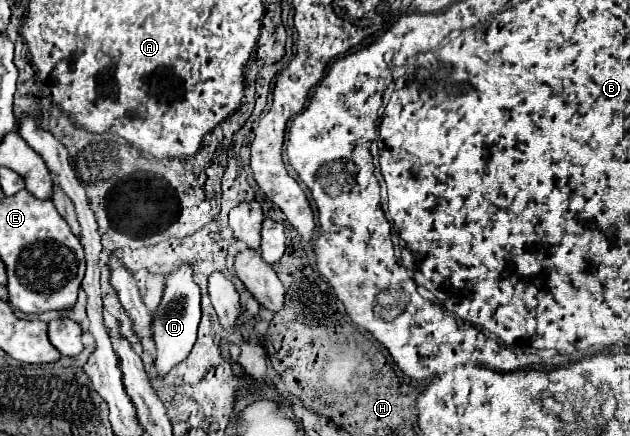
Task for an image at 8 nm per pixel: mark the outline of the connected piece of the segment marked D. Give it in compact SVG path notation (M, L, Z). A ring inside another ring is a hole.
M180 266L176 268L166 284L162 302L158 310L154 312L152 320L152 332L156 342L156 372L158 376L164 376L168 370L172 370L180 360L188 356L196 342L196 330L200 322L200 288L192 280L192 266Z

